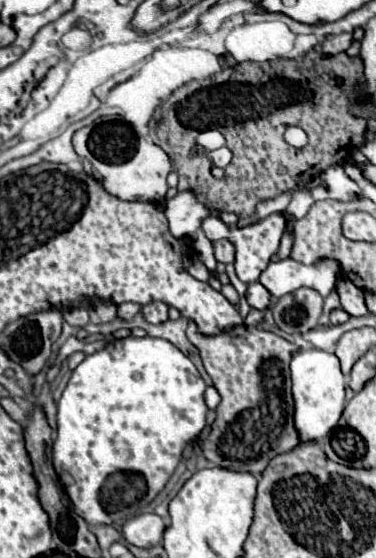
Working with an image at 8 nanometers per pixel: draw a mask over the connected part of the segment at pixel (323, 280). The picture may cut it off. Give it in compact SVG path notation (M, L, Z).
M293 258L271 262L263 272L259 282L271 292L271 296L285 296L301 286L315 288L321 296L329 296L335 292L335 280L341 272L337 260L321 260L315 266L301 264Z

